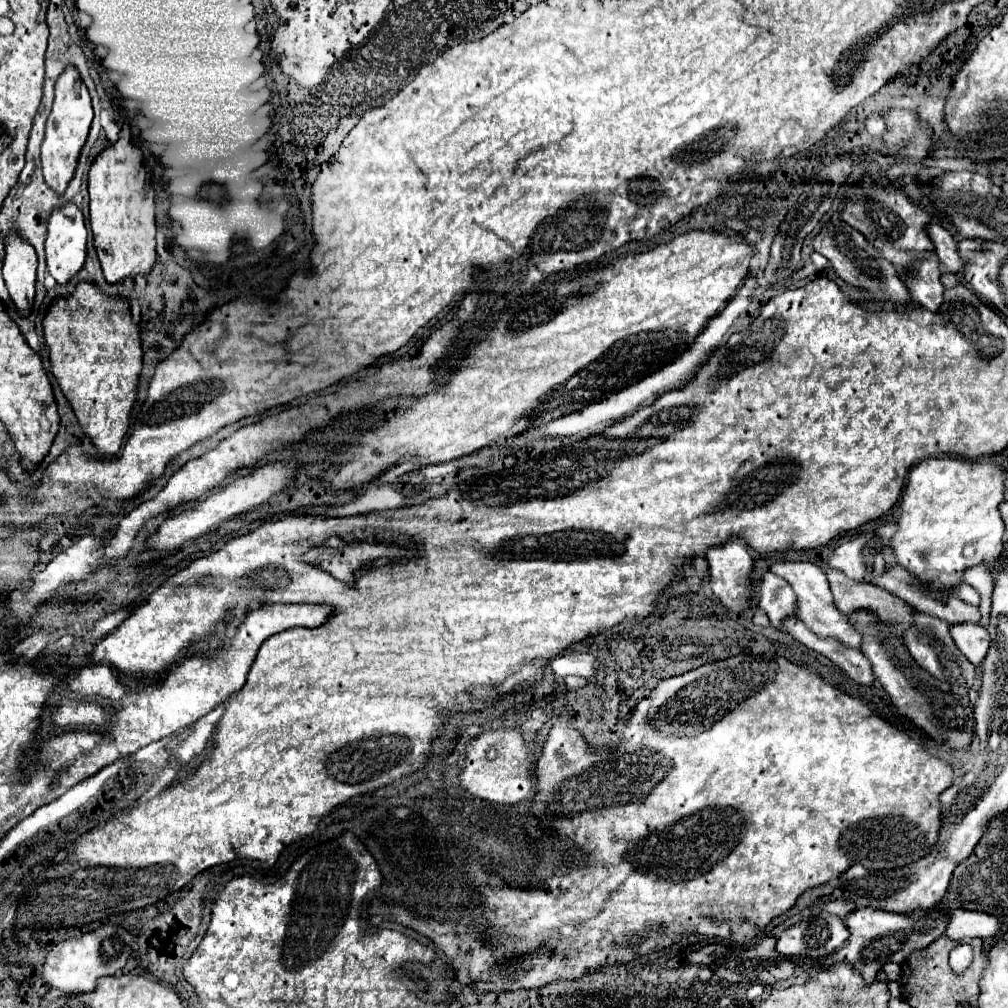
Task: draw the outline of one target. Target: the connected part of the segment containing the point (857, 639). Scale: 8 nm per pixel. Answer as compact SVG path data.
M778 562L778 564L772 566L772 572L790 582L790 586L794 588L794 592L798 596L798 612L796 614L816 636L820 636L820 638L836 638L840 644L860 650L862 636L850 624L850 618L836 608L830 586L828 586L826 572L820 566L810 564L810 562Z

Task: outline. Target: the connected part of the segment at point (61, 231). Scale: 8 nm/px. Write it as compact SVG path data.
M76 204L62 206L54 210L54 214L48 220L48 238L46 238L46 264L48 272L54 276L54 280L62 286L66 286L82 268L86 262L86 226L84 226L84 216Z

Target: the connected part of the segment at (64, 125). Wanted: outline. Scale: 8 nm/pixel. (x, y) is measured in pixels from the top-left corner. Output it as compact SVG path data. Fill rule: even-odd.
M68 66L66 72L56 82L56 98L54 98L52 112L48 116L46 138L44 138L44 144L42 144L44 180L56 194L66 192L66 188L68 188L74 172L76 172L80 150L86 144L86 138L88 138L88 132L90 132L90 126L92 126L92 118L94 118L94 114L92 114L88 90L82 84L78 72L72 66Z

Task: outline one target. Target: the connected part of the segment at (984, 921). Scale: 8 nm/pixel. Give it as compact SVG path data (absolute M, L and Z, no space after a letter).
M954 910L950 914L950 926L946 928L948 938L964 940L964 938L990 938L1002 928L1002 922L996 916L984 912L970 910Z

